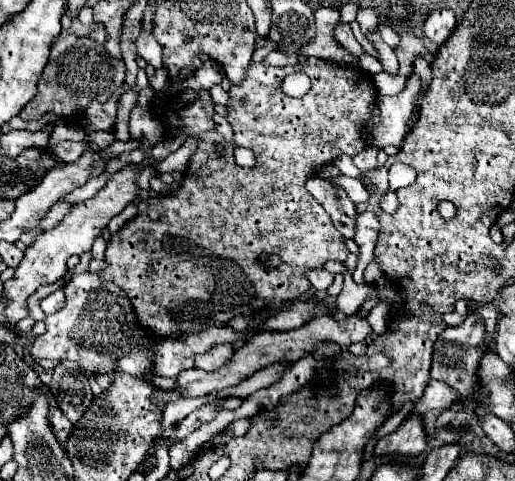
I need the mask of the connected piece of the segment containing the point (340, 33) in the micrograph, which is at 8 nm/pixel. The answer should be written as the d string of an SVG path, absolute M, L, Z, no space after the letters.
M337 23L337 27L335 27L335 39L337 39L347 51L351 51L351 55L355 55L355 57L361 57L361 55L365 53L363 47L357 43L357 39L355 39L355 35L353 35L353 31L351 31L349 25Z

